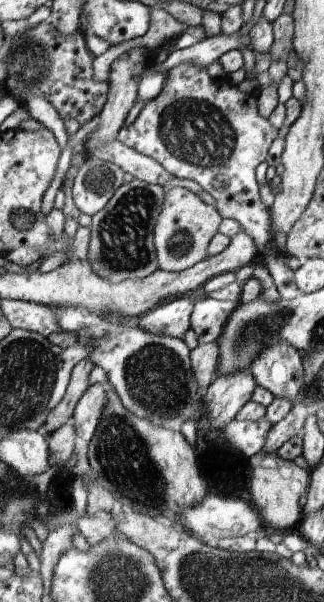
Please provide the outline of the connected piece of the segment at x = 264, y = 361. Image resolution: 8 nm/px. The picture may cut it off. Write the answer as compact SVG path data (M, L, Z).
M279 339L254 358L250 370L264 389L295 402L298 392L305 387L302 355L286 340Z

